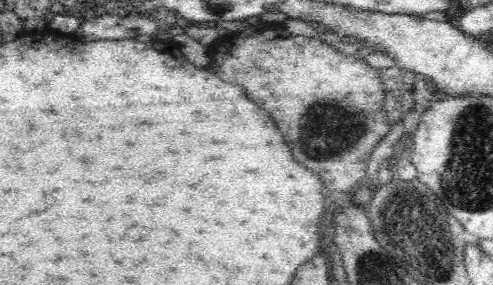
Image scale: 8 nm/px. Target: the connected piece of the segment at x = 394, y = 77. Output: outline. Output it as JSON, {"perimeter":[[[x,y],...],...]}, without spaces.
{"perimeter":[[[401,67],[381,68],[379,76],[386,91],[385,113],[391,122],[403,120],[409,110],[413,109],[413,92],[415,88],[415,74],[401,69]]]}

